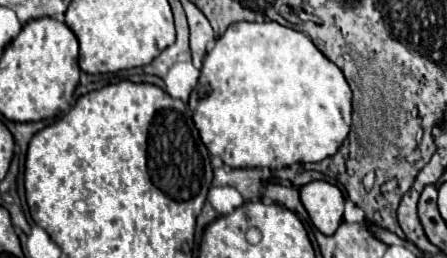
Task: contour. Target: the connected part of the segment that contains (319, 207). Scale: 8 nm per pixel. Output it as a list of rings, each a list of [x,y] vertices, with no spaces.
[[[323,180],[309,182],[301,188],[301,202],[319,232],[335,234],[343,220],[343,194],[337,186]]]

